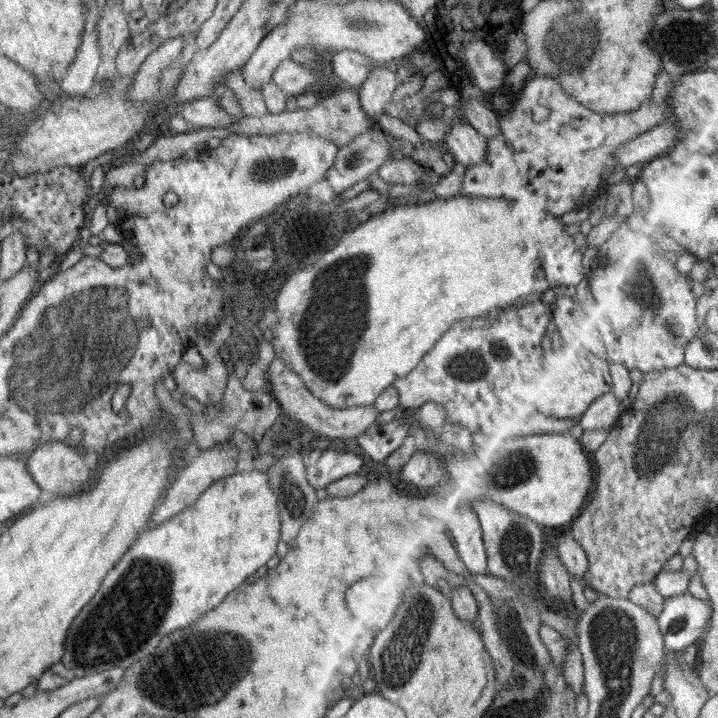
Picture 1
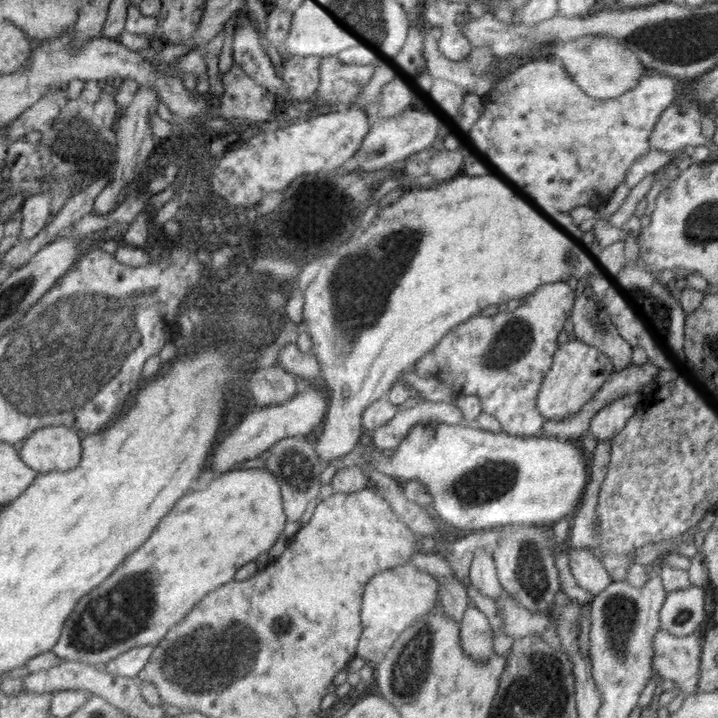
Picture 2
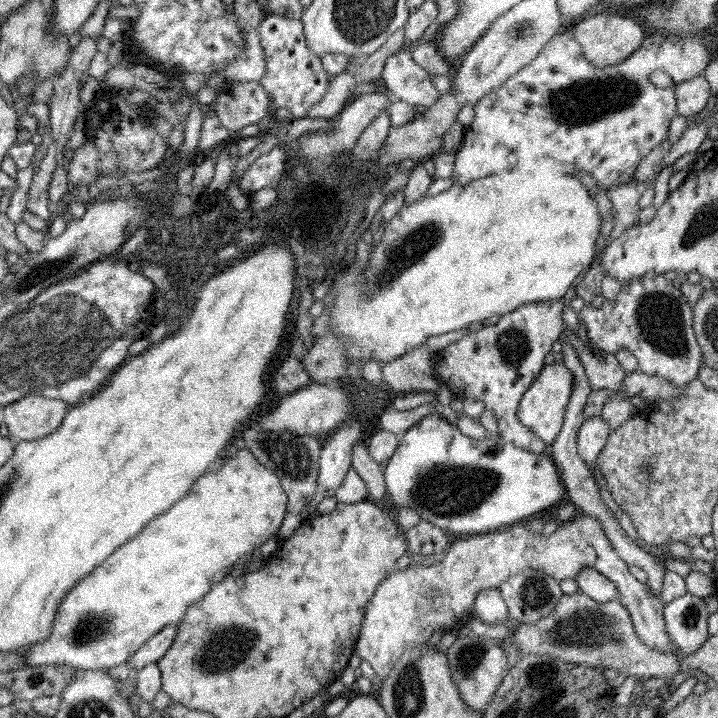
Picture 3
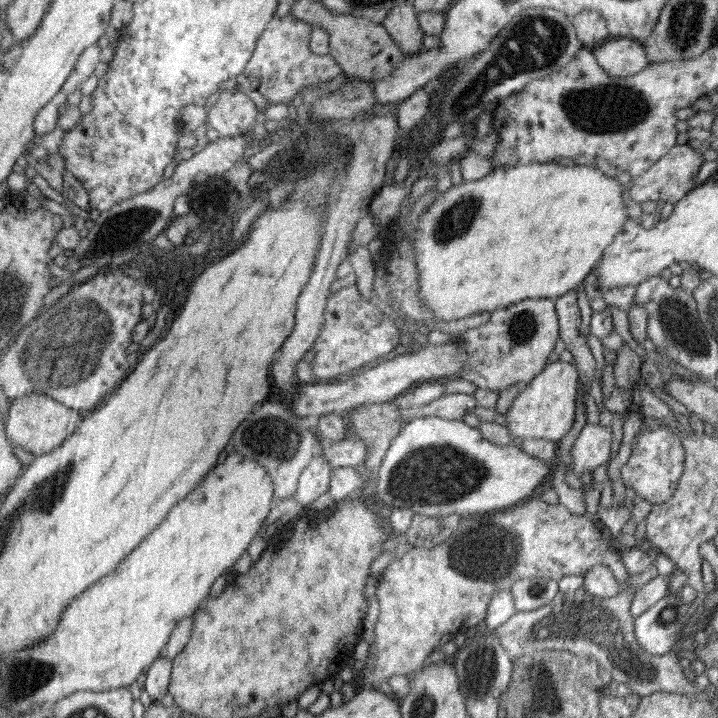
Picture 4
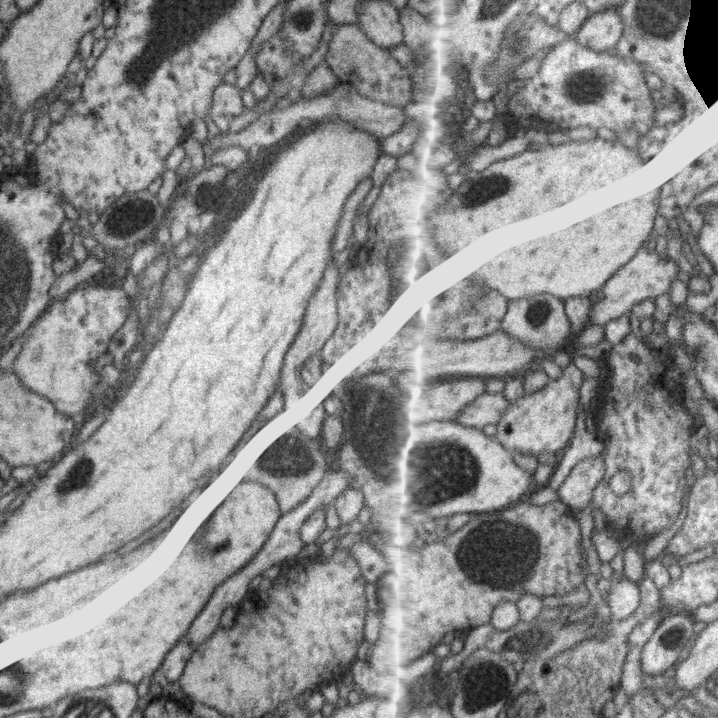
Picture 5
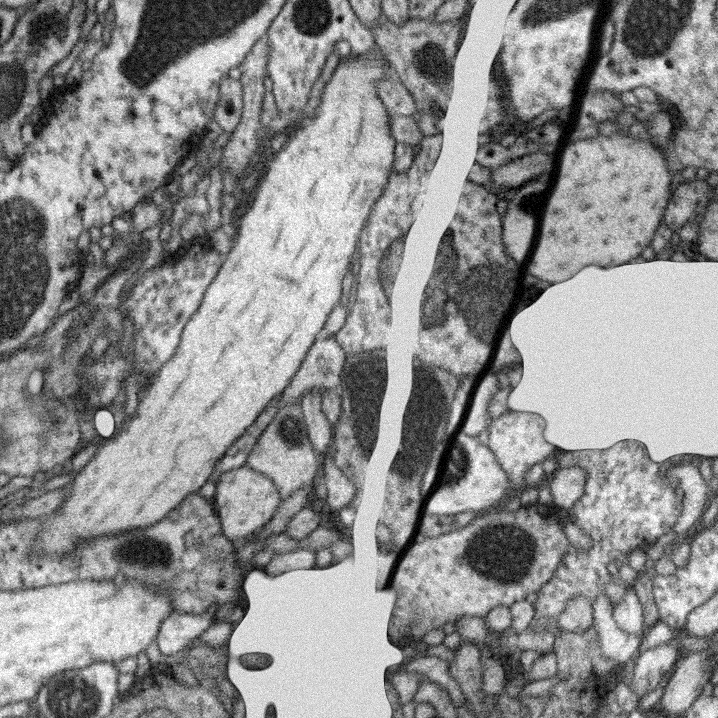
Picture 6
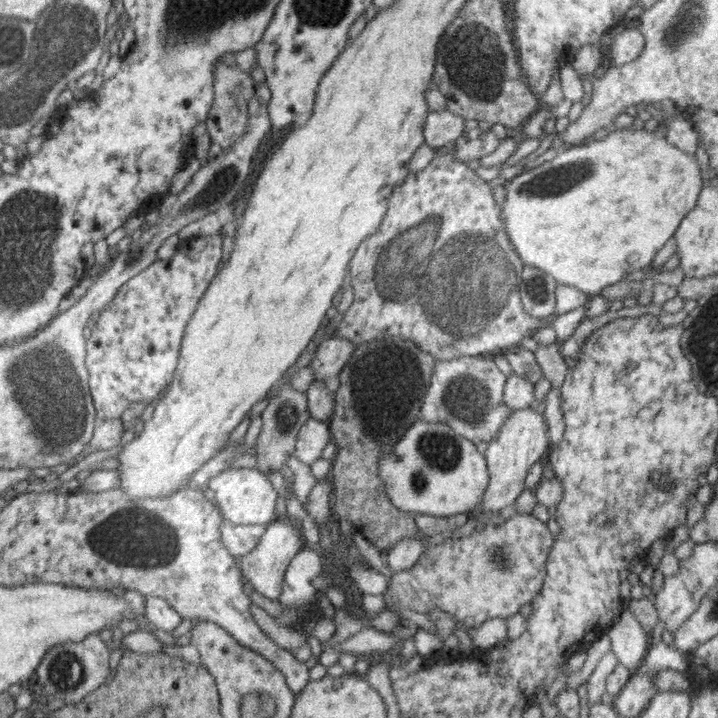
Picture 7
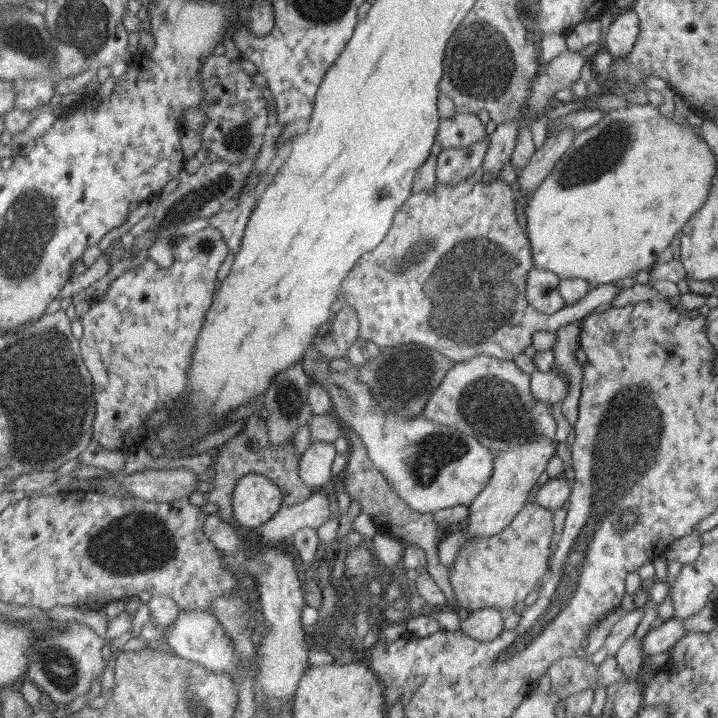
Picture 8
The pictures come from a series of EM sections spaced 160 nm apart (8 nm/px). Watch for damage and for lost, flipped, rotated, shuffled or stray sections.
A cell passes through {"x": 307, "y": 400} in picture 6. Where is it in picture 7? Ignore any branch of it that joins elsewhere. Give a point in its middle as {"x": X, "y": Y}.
{"x": 314, "y": 437}

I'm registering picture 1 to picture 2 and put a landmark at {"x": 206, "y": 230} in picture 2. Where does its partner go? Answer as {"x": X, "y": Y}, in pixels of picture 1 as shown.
{"x": 200, "y": 239}

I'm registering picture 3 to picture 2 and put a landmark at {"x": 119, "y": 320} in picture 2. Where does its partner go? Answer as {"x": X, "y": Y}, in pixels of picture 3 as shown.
{"x": 109, "y": 317}

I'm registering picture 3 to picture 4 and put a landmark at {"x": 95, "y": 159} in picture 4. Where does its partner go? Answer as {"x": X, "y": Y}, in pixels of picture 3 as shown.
{"x": 84, "y": 156}

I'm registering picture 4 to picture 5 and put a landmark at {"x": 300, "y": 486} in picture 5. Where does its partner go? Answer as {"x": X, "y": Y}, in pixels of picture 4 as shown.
{"x": 292, "y": 463}

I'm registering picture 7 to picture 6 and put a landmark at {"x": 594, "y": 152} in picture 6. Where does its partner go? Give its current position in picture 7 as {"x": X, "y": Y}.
{"x": 610, "y": 161}

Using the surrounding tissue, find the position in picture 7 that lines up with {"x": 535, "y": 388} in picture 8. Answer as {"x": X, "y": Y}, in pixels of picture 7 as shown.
{"x": 522, "y": 386}

